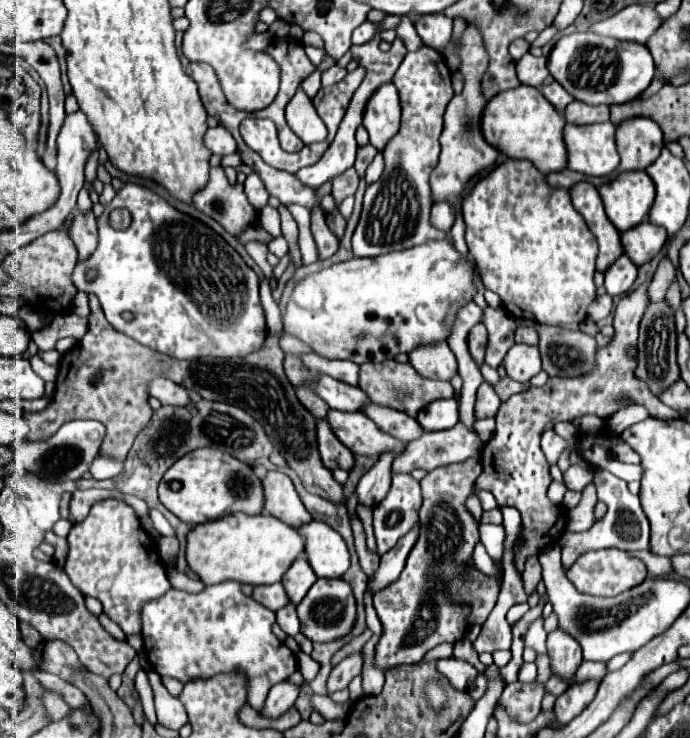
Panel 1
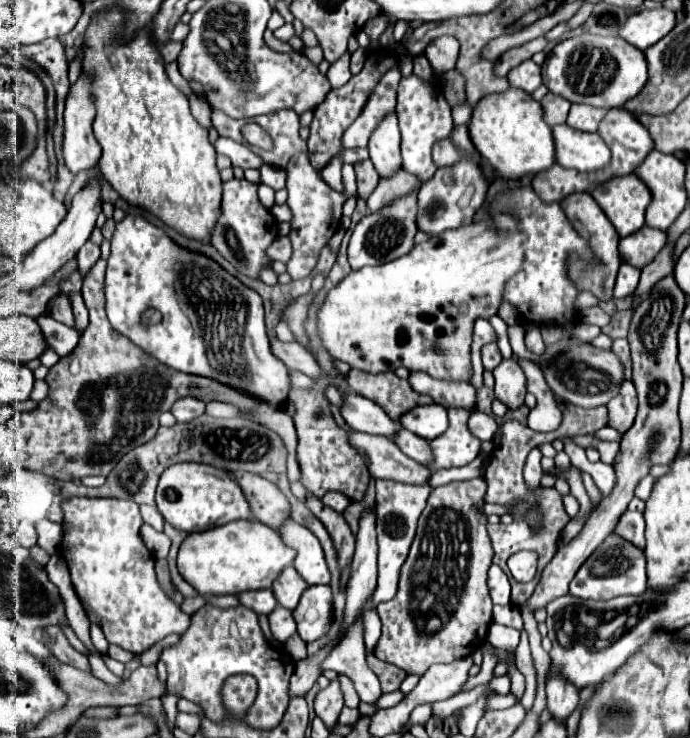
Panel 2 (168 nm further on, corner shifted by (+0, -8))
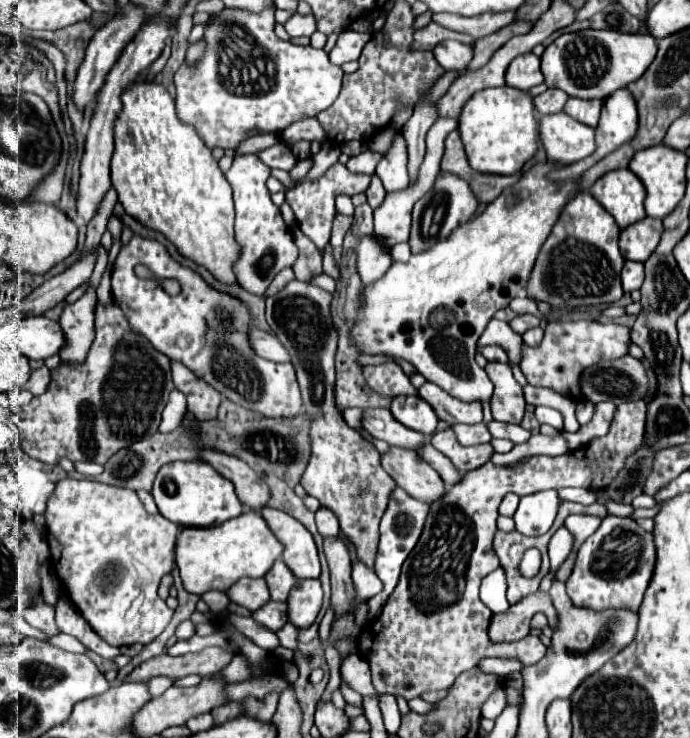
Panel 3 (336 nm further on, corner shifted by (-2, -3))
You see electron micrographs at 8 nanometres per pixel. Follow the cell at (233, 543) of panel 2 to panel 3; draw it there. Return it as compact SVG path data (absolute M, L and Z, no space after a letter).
M243 512L213 528L183 528L175 542L177 568L183 588L191 594L227 590L239 578L263 578L281 556L283 544L271 534L259 512Z

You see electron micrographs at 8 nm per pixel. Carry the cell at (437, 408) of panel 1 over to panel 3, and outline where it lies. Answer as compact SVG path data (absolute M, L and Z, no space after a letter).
M397 396L393 398L389 410L393 412L393 418L399 420L403 426L425 436L431 436L439 422L435 410L419 396Z

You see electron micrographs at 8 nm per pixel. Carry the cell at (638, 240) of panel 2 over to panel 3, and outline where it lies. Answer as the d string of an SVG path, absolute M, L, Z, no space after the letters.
M643 218L619 234L619 248L627 260L645 262L657 248L663 232L663 224L657 218Z

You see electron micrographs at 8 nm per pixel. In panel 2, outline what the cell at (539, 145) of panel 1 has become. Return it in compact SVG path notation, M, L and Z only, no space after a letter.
M511 87L505 93L483 97L473 109L469 135L481 157L507 179L537 175L555 165L555 139L551 127L543 119L543 107L521 89Z

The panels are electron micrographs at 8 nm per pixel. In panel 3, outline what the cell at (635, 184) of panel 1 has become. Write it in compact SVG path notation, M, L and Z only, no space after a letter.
M627 168L601 176L589 188L589 194L615 218L619 228L627 228L645 218L645 186Z

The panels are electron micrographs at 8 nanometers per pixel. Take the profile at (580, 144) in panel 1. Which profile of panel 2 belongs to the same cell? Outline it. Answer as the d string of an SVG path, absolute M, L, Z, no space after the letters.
M569 125L553 127L555 159L561 167L577 169L581 173L601 171L611 161L611 151L599 133L583 133Z

